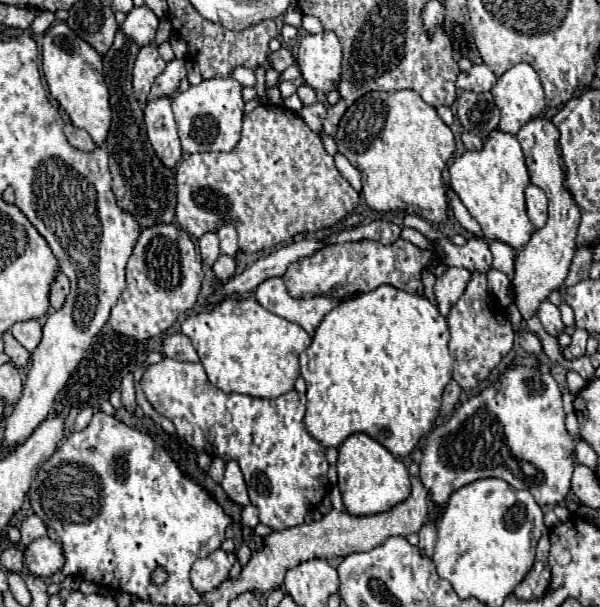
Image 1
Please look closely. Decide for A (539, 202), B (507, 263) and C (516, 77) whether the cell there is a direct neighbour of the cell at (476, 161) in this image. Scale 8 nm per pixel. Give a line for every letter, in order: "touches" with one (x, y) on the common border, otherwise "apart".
A: touches (526, 207)
B: touches (504, 242)
C: touches (506, 132)

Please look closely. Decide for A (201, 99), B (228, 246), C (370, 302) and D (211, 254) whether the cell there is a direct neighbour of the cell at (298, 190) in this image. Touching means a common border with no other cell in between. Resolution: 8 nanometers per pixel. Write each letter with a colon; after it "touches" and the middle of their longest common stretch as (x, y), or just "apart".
A: touches (221, 151)
B: touches (235, 230)
C: apart
D: touches (204, 234)

